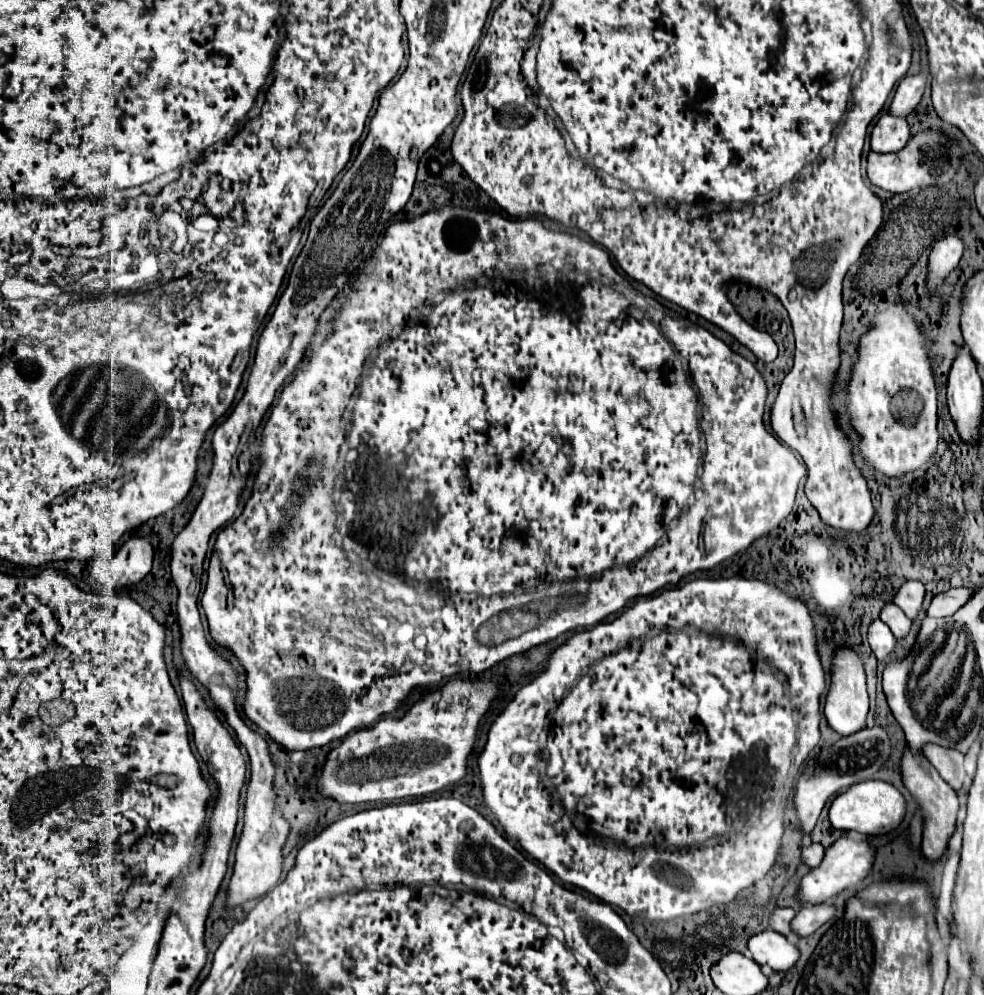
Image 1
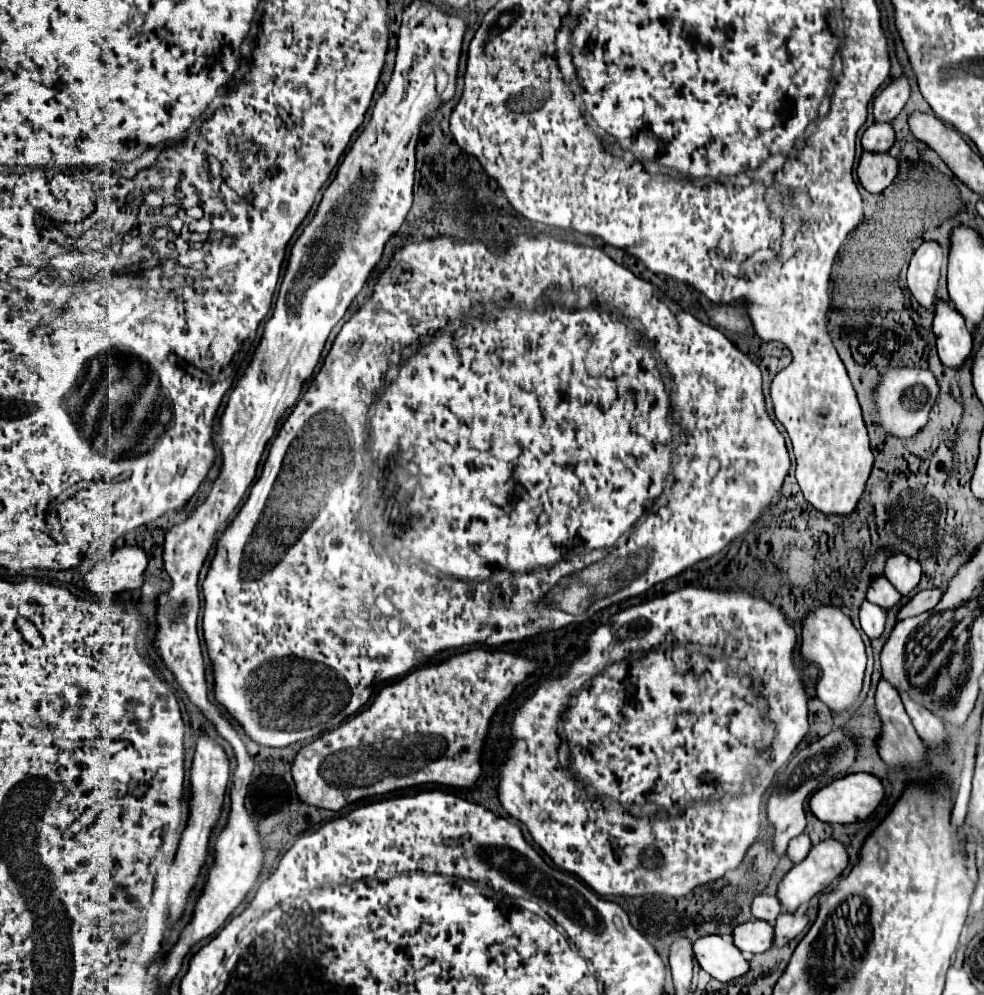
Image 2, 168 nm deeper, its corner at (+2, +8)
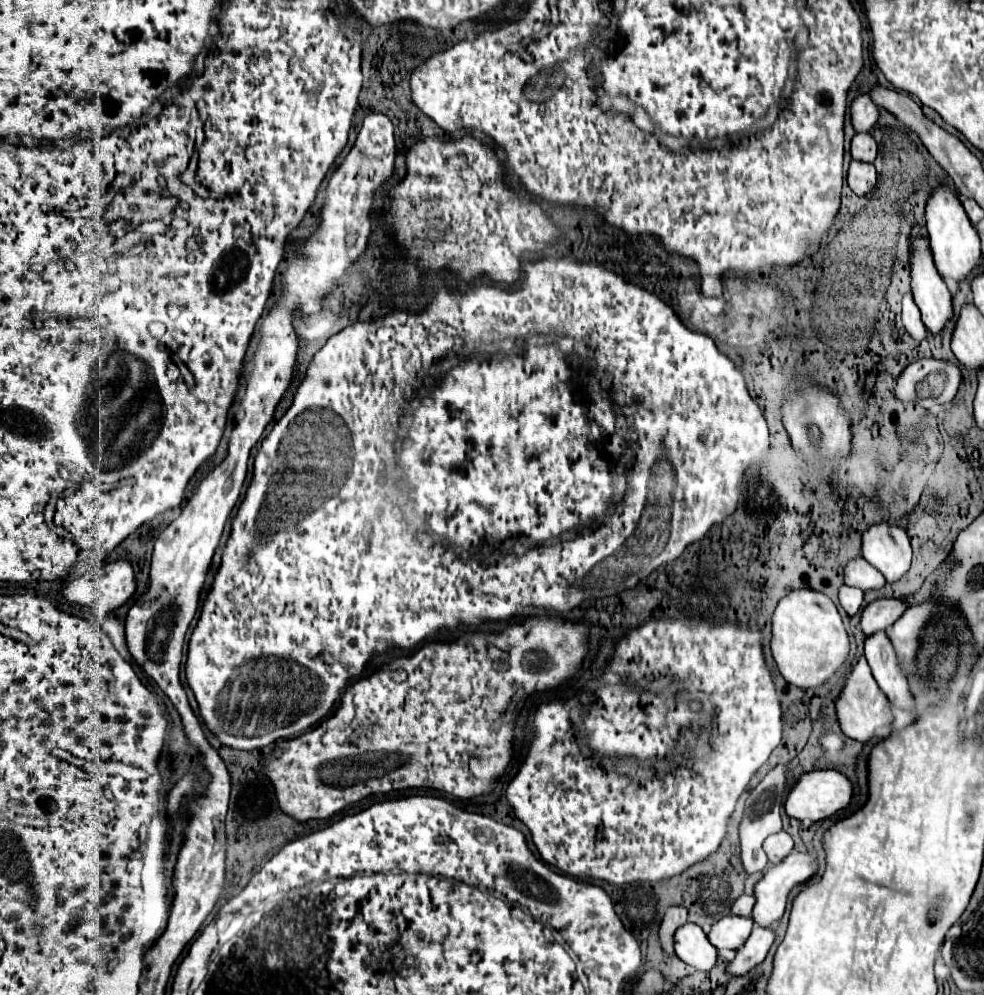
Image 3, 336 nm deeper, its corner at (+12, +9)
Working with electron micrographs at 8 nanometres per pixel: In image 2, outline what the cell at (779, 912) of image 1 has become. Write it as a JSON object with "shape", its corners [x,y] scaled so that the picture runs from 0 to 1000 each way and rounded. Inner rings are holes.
{"shape":[[[769,899],[765,904],[765,910],[763,910],[763,918],[767,924],[775,924],[779,928],[786,930],[786,924],[790,924],[790,920],[794,918],[794,910],[788,902],[782,902],[782,899]]]}

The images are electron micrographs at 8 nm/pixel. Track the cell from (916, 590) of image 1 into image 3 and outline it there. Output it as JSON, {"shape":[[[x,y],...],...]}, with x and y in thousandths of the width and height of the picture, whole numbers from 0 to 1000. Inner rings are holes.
{"shape":[[[885,529],[877,537],[877,559],[901,585],[912,585],[926,571],[924,539],[916,529]]]}

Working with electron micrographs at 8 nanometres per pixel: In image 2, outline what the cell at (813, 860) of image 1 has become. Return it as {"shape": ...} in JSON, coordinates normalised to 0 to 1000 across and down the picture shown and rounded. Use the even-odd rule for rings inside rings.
{"shape":[[[814,837],[814,839],[810,839],[810,841],[806,841],[802,845],[802,849],[800,849],[800,861],[806,867],[812,867],[812,865],[818,863],[818,859],[822,857],[822,853],[824,853],[824,845],[822,845],[822,841],[818,837]]]}

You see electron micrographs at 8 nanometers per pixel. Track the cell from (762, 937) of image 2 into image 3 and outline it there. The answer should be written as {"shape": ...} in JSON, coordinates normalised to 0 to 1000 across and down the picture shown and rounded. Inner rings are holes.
{"shape":[[[737,921],[737,923],[733,923],[731,927],[725,929],[725,933],[718,941],[729,955],[735,955],[735,953],[749,955],[751,951],[755,951],[755,947],[759,947],[763,933],[765,933],[763,923]]]}

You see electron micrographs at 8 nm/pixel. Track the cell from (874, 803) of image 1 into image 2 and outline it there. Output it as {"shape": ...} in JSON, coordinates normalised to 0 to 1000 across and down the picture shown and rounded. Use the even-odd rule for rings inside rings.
{"shape":[[[865,777],[828,795],[822,803],[824,817],[838,827],[869,827],[883,821],[897,803],[897,789],[883,777]]]}

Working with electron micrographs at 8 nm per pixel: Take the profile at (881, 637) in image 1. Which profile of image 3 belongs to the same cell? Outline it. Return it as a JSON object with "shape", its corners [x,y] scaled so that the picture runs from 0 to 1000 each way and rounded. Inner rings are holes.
{"shape":[[[855,589],[853,593],[853,603],[855,609],[863,619],[869,619],[877,611],[877,593],[865,591],[865,589]]]}

